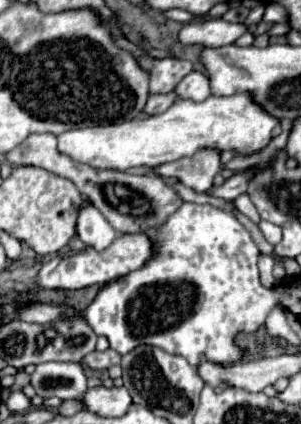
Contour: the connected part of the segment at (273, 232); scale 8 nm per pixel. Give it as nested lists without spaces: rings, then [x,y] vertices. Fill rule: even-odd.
[[[261,221],[261,223],[259,223],[259,229],[261,229],[263,237],[265,237],[271,245],[277,245],[277,243],[281,241],[281,237],[283,237],[281,227],[279,227],[279,225],[273,225],[273,223],[269,223],[269,221]]]

